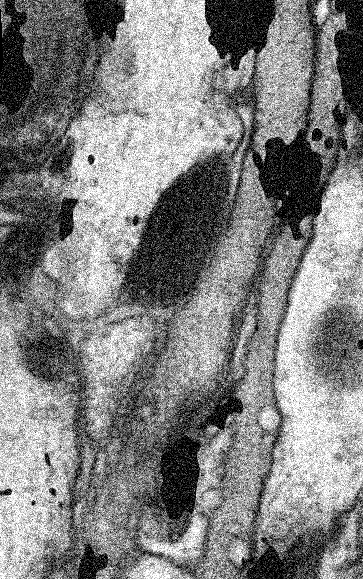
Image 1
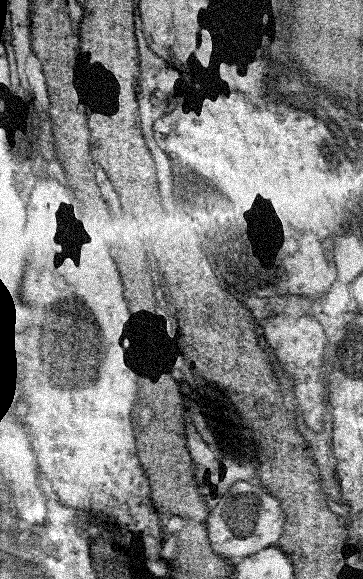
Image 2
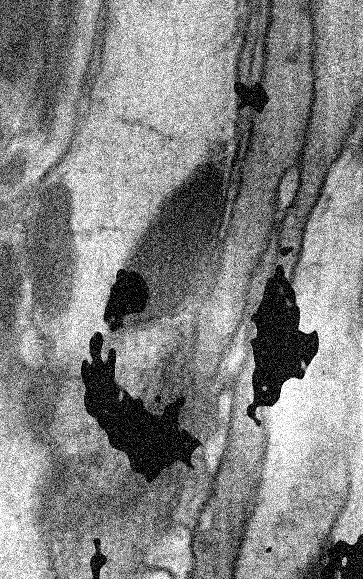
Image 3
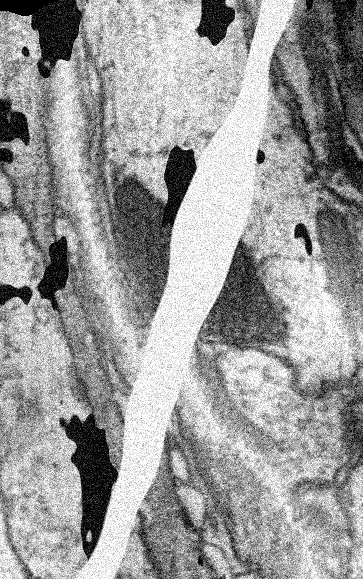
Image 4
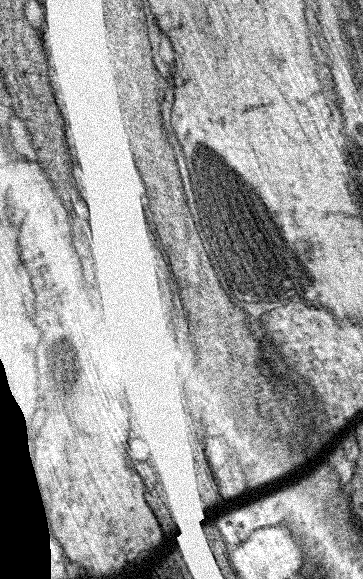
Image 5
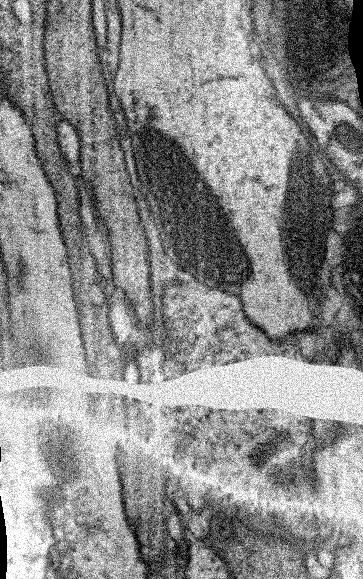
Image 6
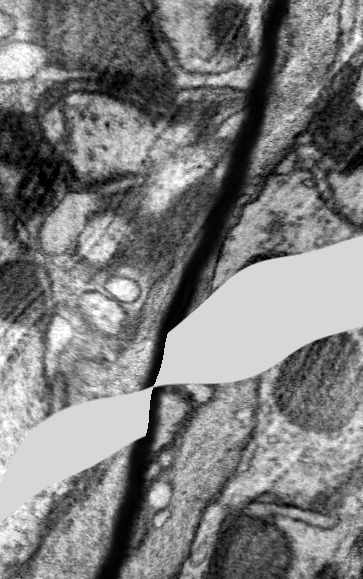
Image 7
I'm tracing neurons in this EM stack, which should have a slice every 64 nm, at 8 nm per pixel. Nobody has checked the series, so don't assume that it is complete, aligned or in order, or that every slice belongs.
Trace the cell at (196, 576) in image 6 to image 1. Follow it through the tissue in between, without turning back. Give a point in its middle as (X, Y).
(168, 526)

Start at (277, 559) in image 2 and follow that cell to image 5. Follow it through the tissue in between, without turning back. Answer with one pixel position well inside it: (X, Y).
(271, 556)

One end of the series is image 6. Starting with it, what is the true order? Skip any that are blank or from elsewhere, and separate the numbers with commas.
6, 3, 4, 5, 1, 2, 7

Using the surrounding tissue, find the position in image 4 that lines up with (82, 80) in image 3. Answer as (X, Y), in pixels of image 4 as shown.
(299, 106)

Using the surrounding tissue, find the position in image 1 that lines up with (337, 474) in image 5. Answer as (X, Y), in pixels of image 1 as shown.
(90, 522)

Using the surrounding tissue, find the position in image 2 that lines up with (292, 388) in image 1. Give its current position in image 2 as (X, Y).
(118, 384)

